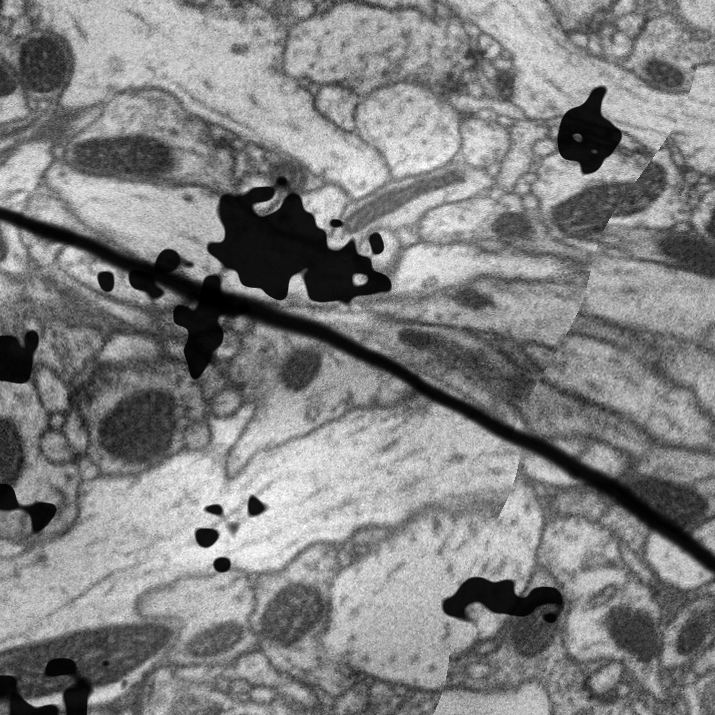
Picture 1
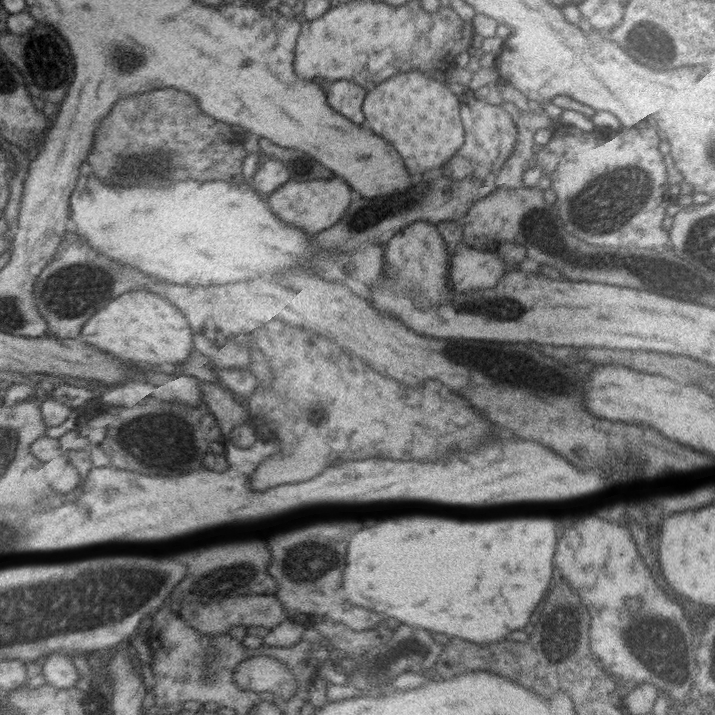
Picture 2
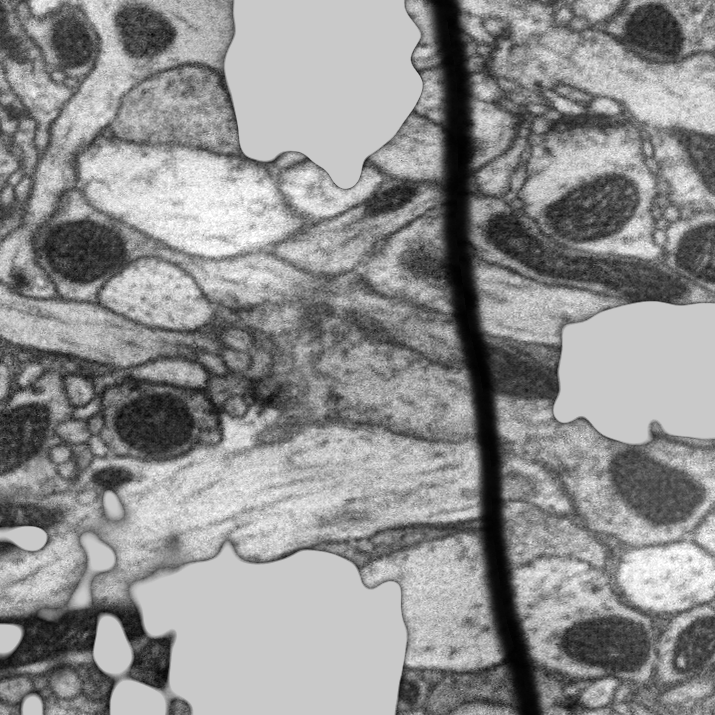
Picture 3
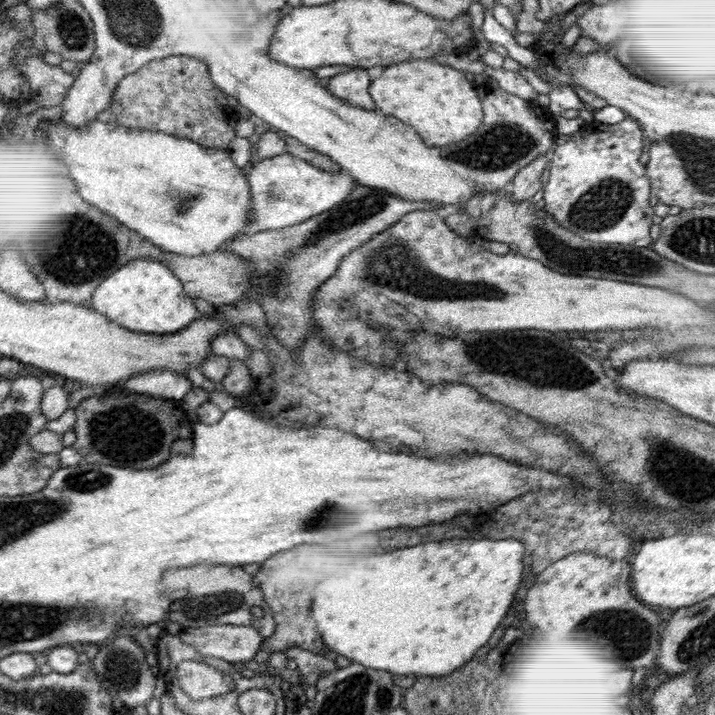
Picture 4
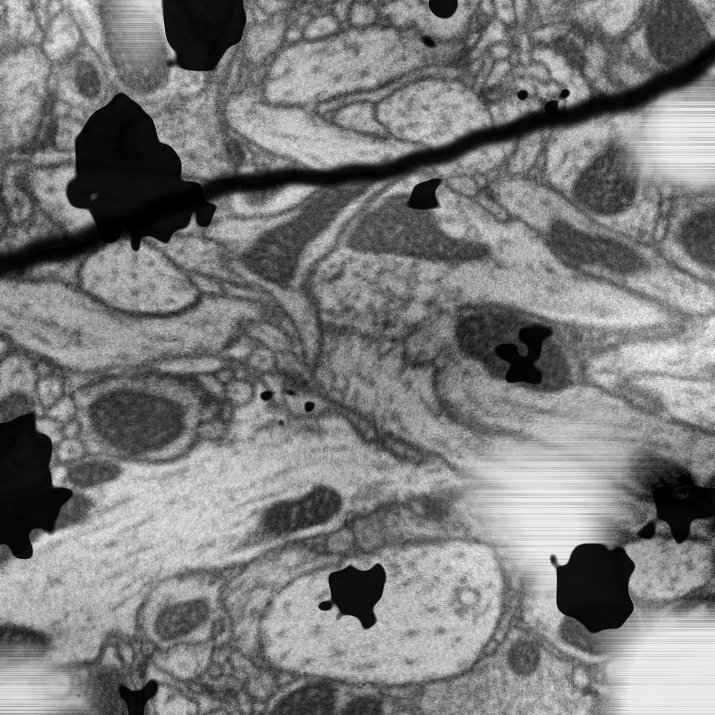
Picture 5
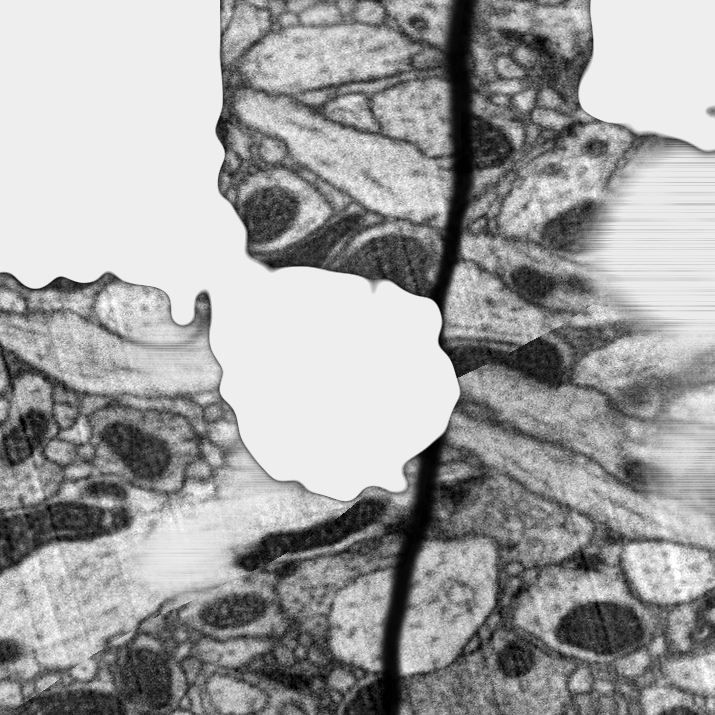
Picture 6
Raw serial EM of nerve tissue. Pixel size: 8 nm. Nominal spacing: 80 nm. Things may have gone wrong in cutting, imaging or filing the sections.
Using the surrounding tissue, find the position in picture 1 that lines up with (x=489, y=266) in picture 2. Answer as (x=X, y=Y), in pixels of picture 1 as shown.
(x=451, y=261)

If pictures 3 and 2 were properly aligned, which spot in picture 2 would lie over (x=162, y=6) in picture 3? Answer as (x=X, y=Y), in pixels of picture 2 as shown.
(x=140, y=32)

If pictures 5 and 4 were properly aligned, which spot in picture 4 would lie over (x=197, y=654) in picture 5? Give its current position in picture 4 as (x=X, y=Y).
(x=235, y=637)

